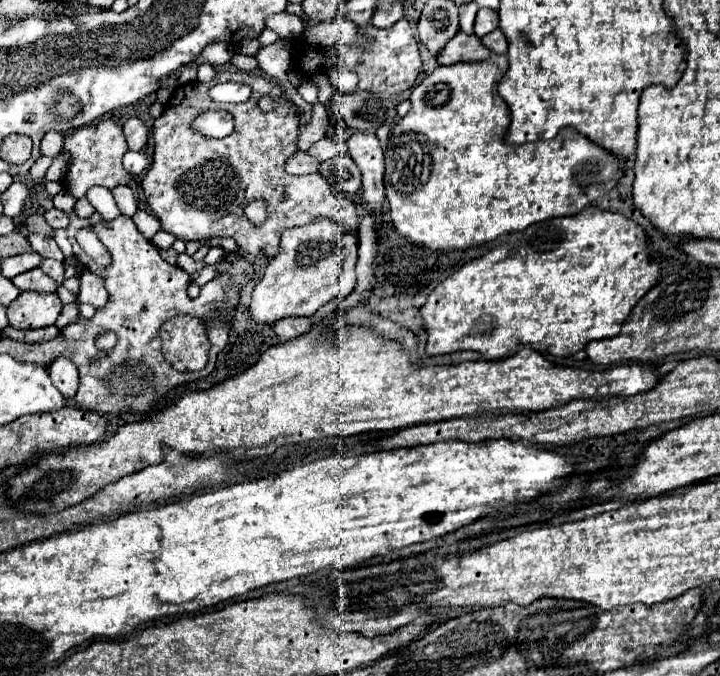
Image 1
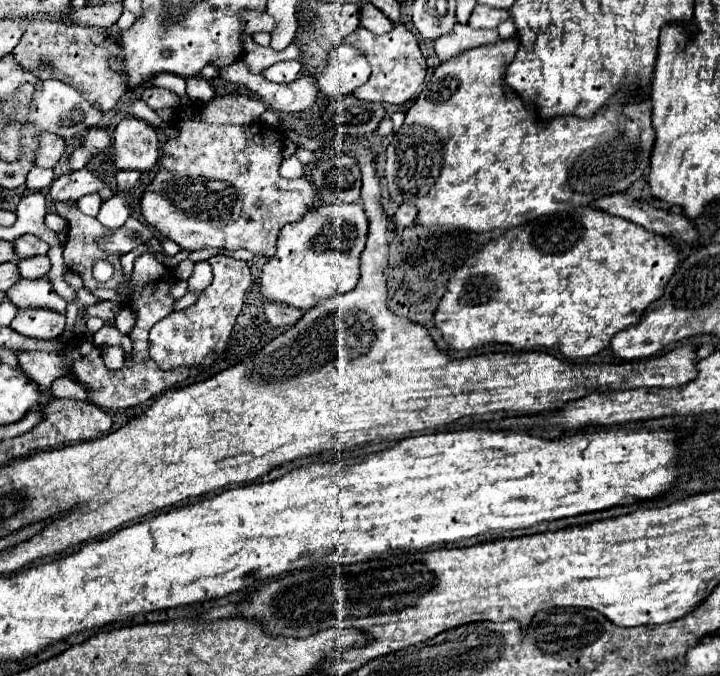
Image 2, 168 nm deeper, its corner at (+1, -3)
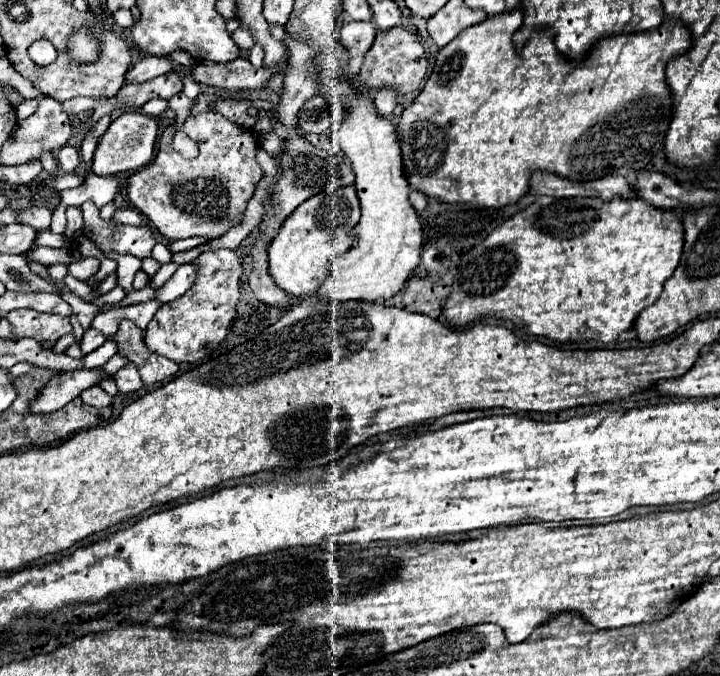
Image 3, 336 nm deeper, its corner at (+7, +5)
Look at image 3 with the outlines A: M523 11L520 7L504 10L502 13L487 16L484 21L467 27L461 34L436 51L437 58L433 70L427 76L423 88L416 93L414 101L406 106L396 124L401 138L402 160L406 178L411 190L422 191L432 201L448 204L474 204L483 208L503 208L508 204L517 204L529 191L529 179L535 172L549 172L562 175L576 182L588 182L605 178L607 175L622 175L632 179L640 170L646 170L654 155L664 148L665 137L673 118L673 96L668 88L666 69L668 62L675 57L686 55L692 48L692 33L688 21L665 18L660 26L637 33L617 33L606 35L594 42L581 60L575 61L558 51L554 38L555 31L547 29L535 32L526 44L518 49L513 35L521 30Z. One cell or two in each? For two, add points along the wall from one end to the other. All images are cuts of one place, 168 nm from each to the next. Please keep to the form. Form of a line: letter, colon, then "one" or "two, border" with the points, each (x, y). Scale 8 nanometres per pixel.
A: one

